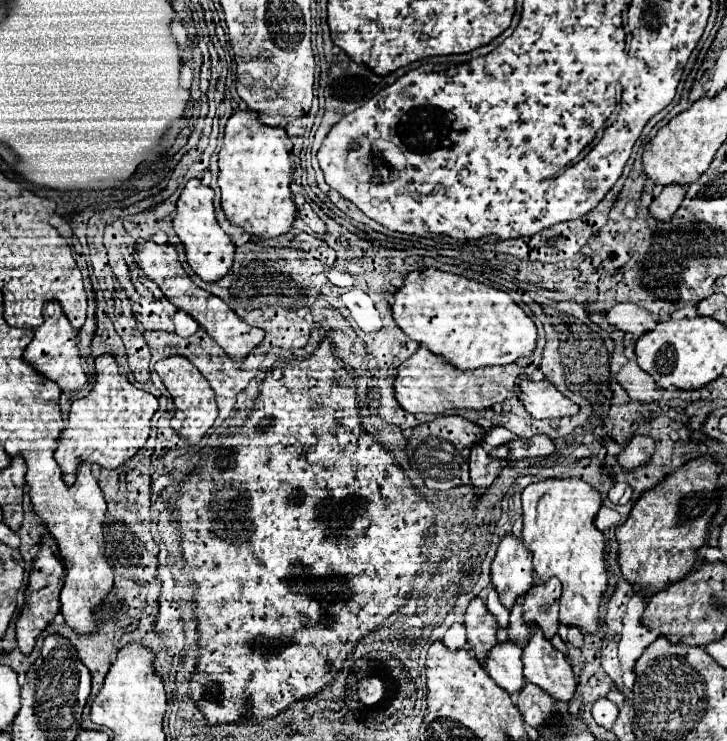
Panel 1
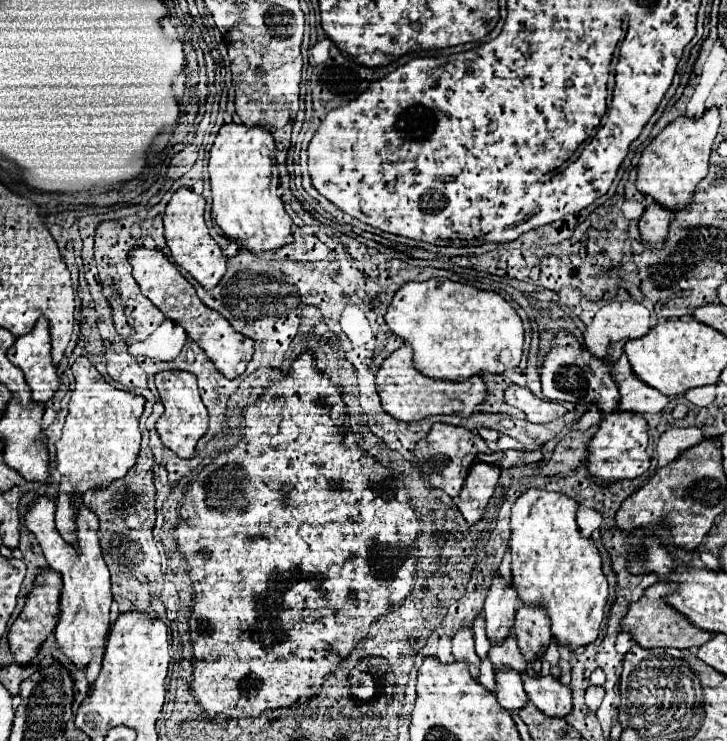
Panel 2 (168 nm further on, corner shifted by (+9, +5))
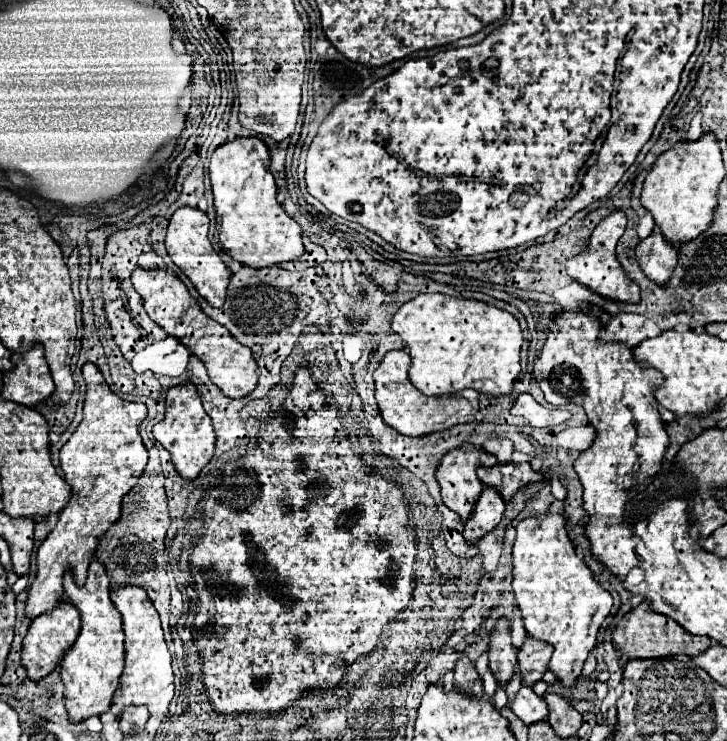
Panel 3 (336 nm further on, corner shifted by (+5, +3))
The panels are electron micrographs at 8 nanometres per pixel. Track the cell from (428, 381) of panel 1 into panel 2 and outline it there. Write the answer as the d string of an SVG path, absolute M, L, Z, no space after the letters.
M409 344L401 346L387 360L383 360L383 364L377 372L375 384L377 384L377 392L381 396L383 410L403 422L423 420L431 414L471 416L487 396L487 388L485 388L485 382L481 380L481 376L473 376L471 380L465 380L459 384L455 384L451 380L431 380L431 378L423 376L413 366L413 352L411 352Z

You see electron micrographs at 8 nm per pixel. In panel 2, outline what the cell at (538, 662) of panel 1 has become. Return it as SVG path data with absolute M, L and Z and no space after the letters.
M523 672L521 676L523 676L523 686L529 696L529 702L533 702L541 712L559 718L571 712L571 690L569 686L561 684L559 678L549 674L535 680L527 672Z

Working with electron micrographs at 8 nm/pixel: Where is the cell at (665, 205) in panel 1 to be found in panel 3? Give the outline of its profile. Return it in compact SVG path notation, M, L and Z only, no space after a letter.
M655 230L649 238L639 242L637 262L651 282L657 286L667 286L677 266L677 250L665 242L661 232Z

